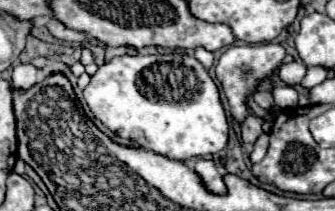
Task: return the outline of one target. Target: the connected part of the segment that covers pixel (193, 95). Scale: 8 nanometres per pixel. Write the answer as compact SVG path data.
M186 54L118 56L102 64L84 88L92 114L118 136L172 160L220 152L228 142L228 120L218 86L208 70Z

